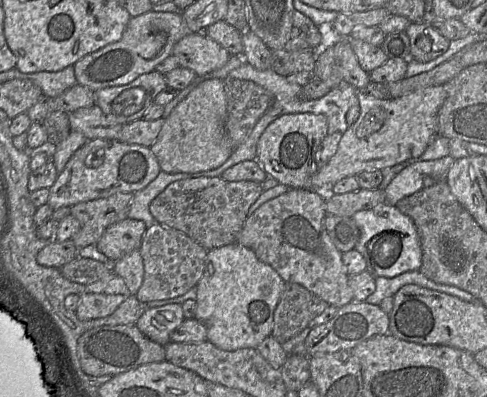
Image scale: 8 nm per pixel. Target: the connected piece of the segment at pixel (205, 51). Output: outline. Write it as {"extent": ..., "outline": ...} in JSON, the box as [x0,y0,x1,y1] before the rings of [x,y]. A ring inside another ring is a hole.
{"extent":[173,32,231,75],"outline":[[[191,32],[185,35],[174,45],[173,55],[177,58],[179,66],[194,71],[196,75],[205,75],[220,69],[231,57],[224,47],[209,38],[204,32]]]}

